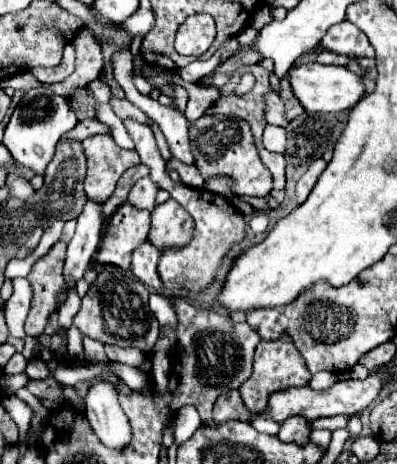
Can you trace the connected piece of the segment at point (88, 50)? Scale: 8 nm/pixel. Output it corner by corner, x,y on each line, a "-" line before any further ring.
82,28
72,44
76,46
76,72
64,82
48,86
54,94
60,94
62,98
70,98
76,88
86,88
92,80
100,78
100,72
104,68
100,42
90,28

